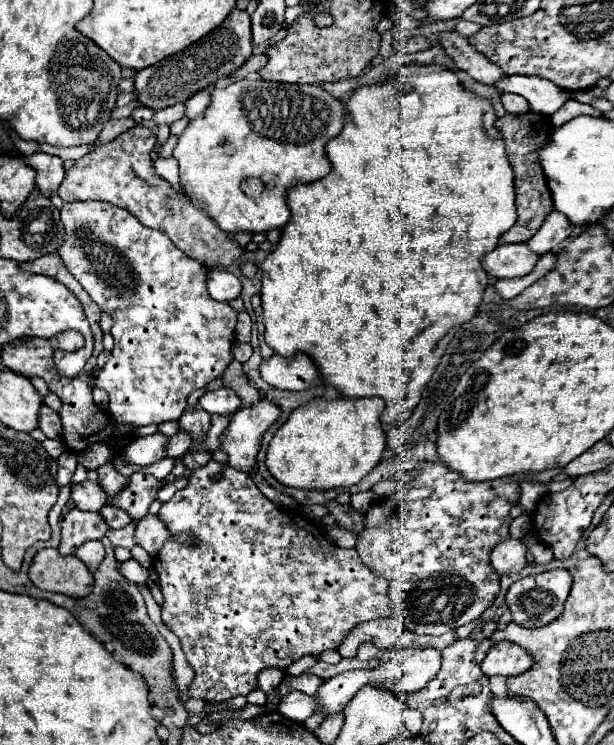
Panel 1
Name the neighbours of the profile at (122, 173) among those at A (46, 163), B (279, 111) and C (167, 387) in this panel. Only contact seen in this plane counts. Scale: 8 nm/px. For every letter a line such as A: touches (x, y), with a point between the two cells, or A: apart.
A: touches (61, 182)
B: touches (206, 213)
C: touches (144, 225)

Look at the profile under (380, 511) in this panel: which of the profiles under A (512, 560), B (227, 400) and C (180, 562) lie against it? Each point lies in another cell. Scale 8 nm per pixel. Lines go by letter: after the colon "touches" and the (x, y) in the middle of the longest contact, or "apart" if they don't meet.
A: touches (490, 558)
B: apart
C: touches (377, 574)

